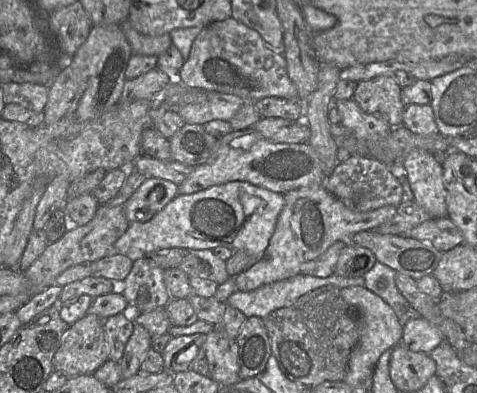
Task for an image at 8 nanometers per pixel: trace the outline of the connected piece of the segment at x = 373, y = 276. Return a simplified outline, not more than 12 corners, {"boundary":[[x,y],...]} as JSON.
{"boundary":[[376,261],[364,286],[390,305],[403,325],[415,311],[396,286],[397,272]]}

